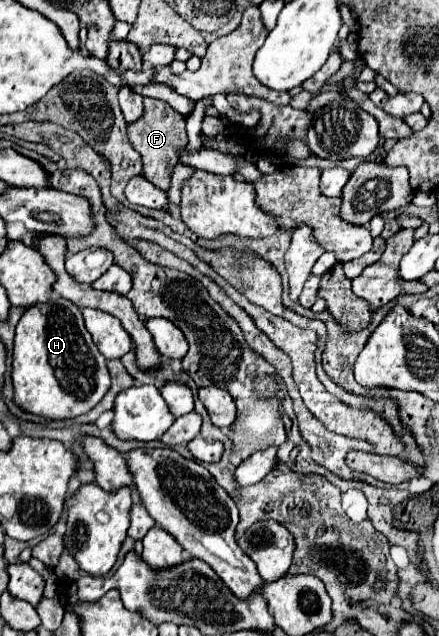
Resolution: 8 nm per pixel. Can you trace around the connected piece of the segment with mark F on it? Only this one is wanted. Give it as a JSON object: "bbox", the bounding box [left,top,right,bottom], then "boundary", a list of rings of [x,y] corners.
{"bbox":[128,99,188,191],"boundary":[[[144,99],[144,115],[140,121],[128,125],[128,139],[132,147],[140,153],[142,157],[142,175],[158,189],[168,191],[170,189],[170,179],[174,173],[174,167],[178,163],[178,153],[188,145],[186,129],[184,129],[184,117],[176,113],[168,103],[160,99]]]}

